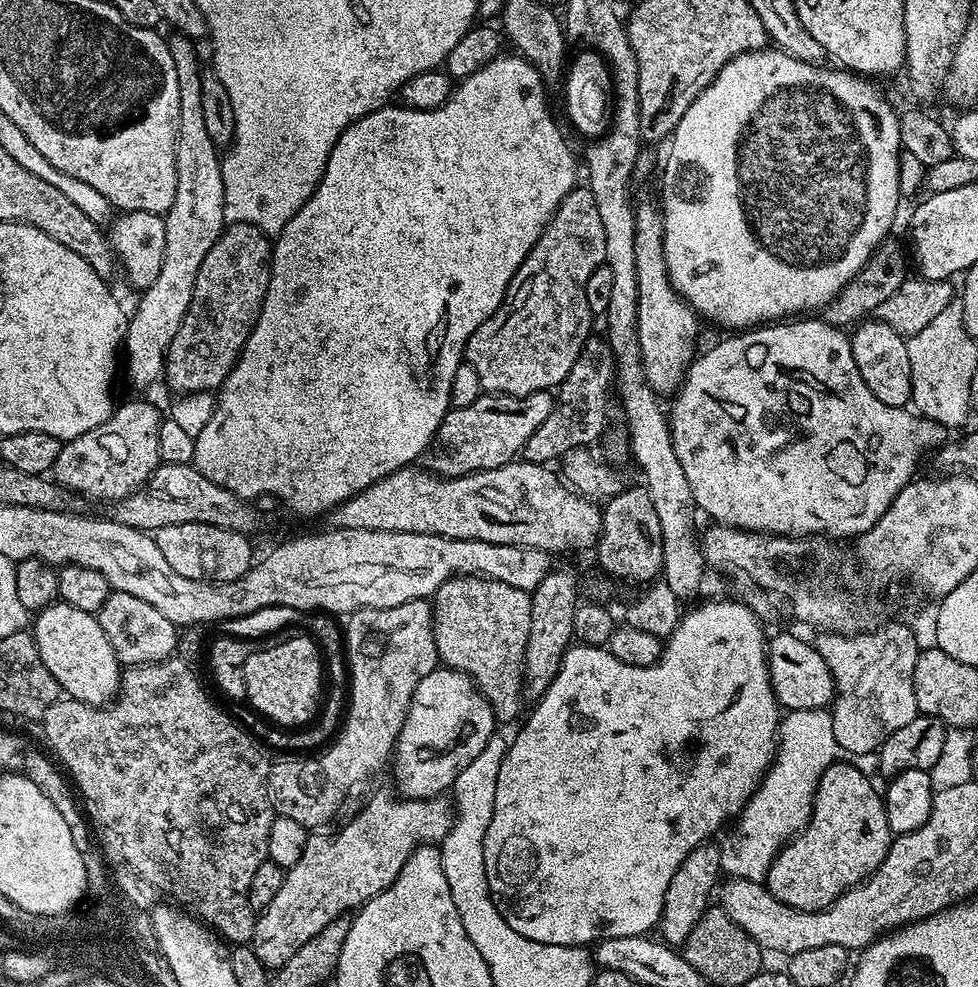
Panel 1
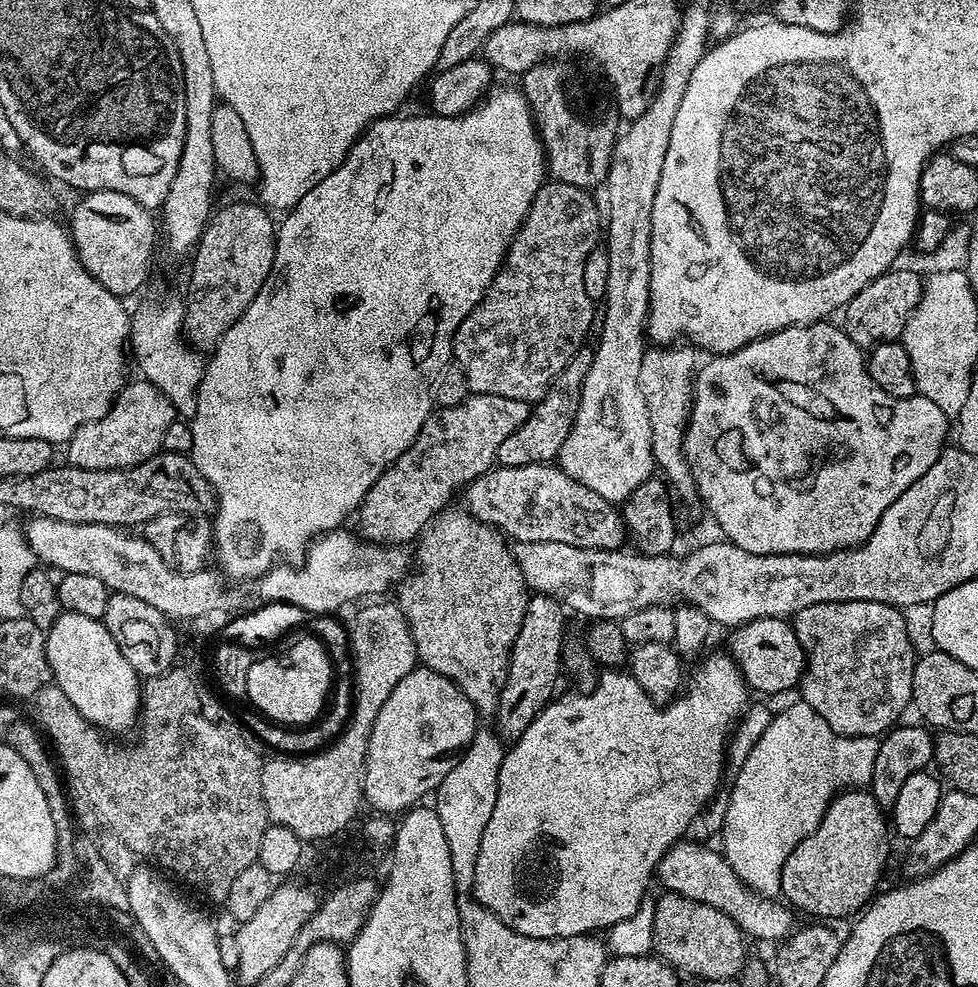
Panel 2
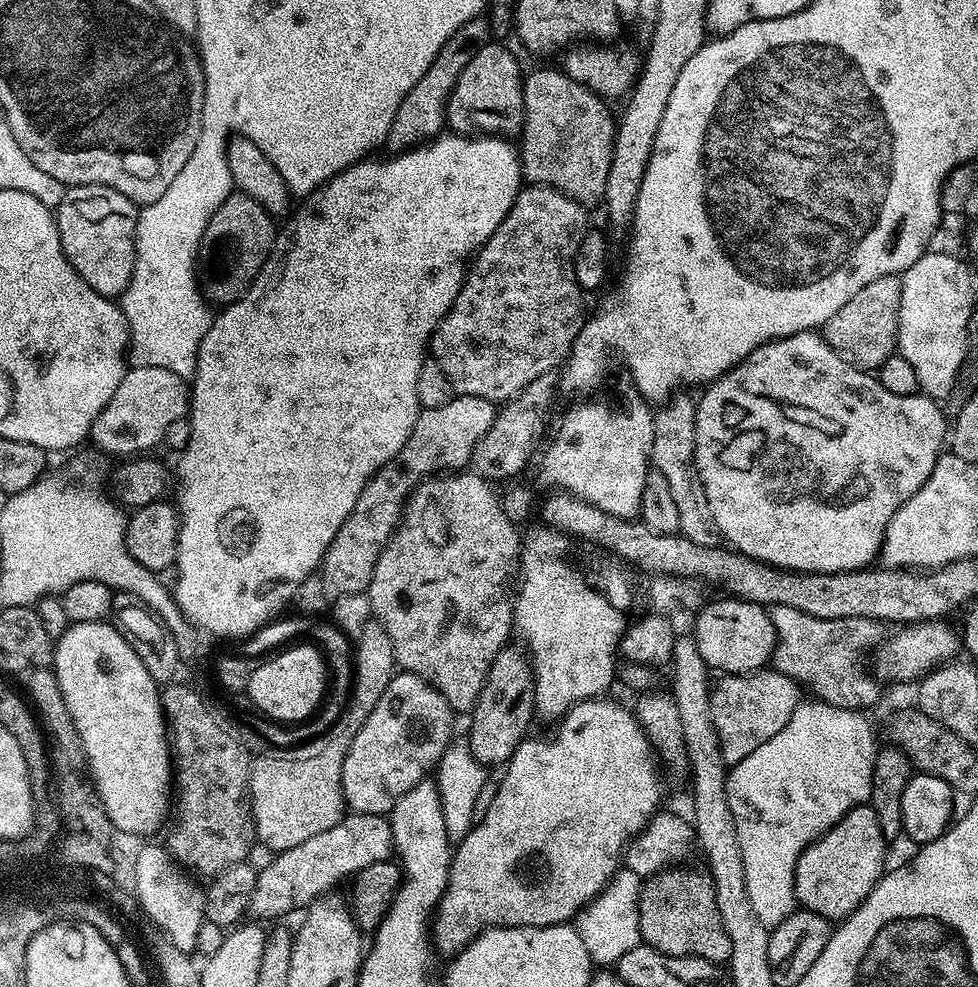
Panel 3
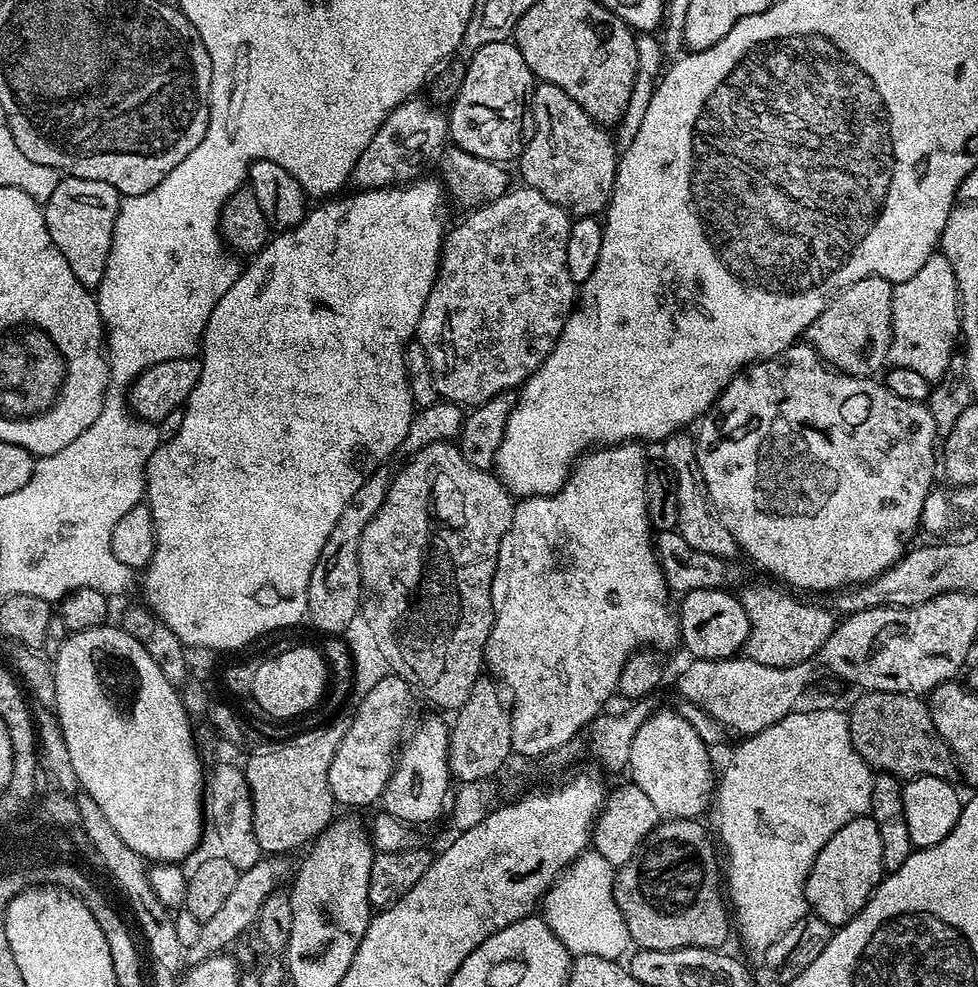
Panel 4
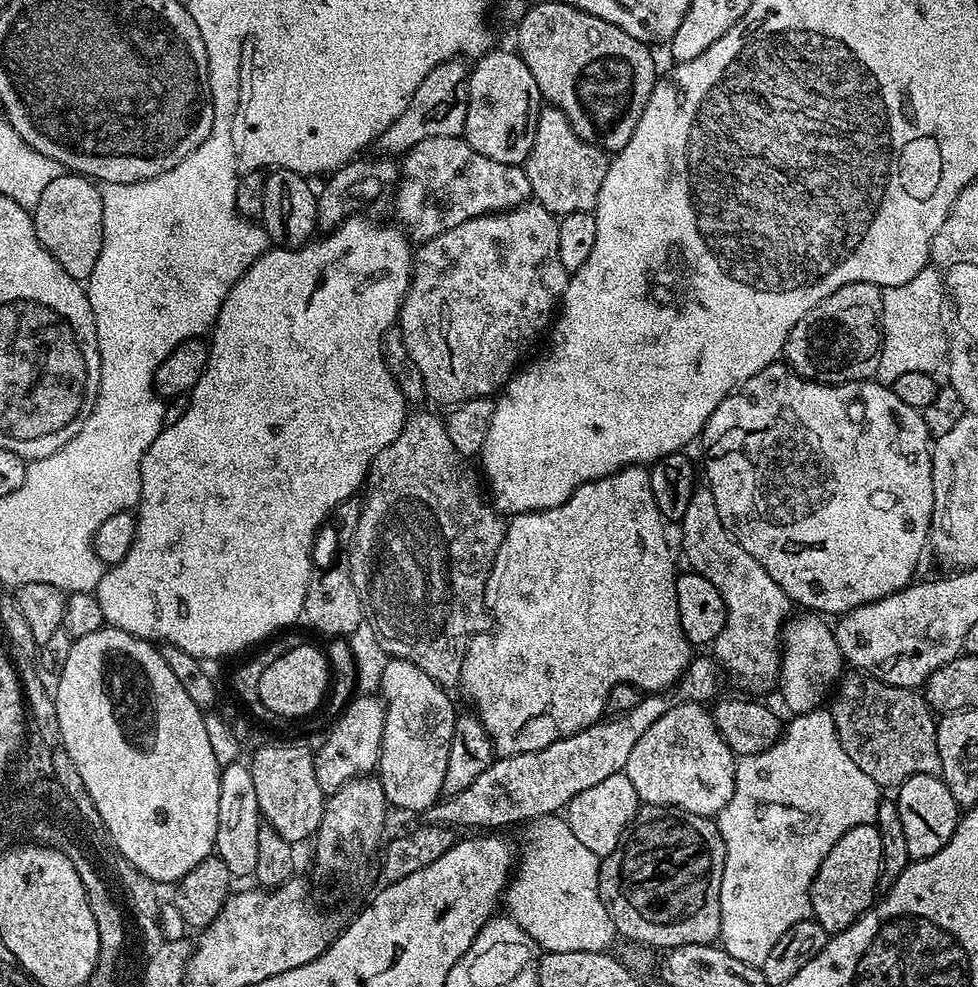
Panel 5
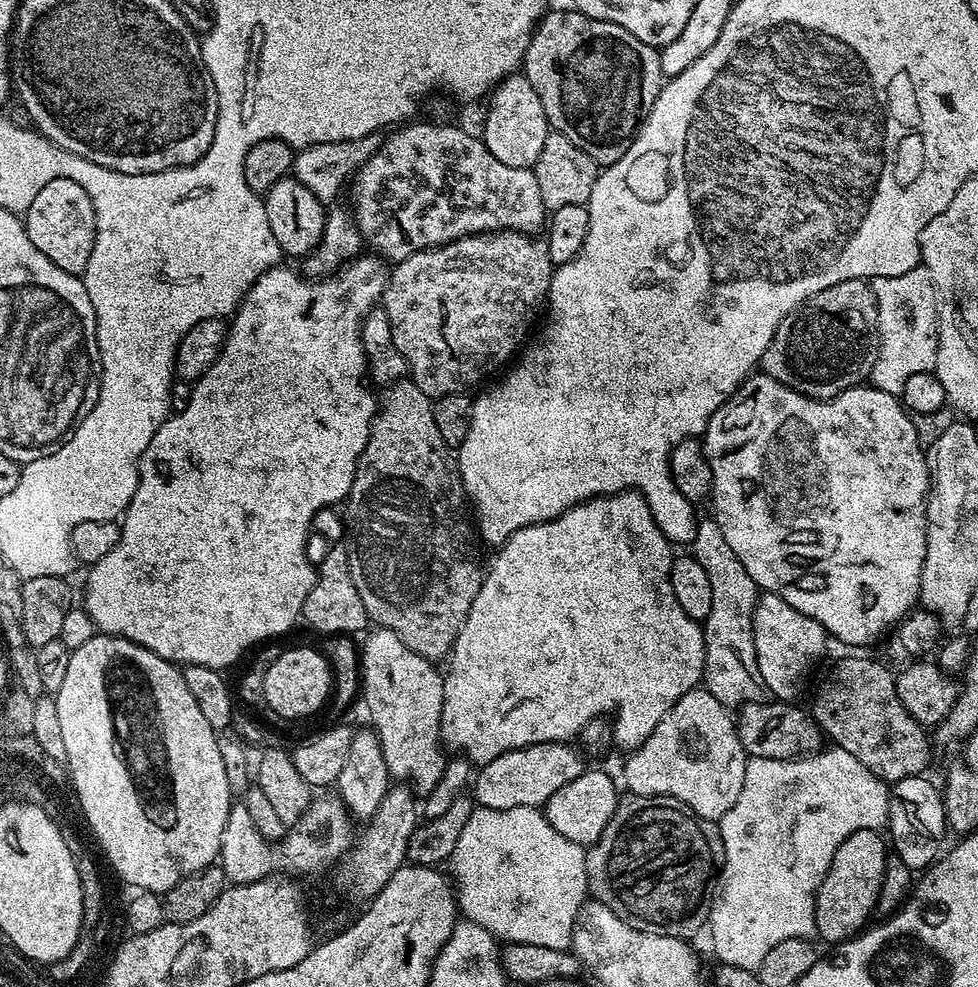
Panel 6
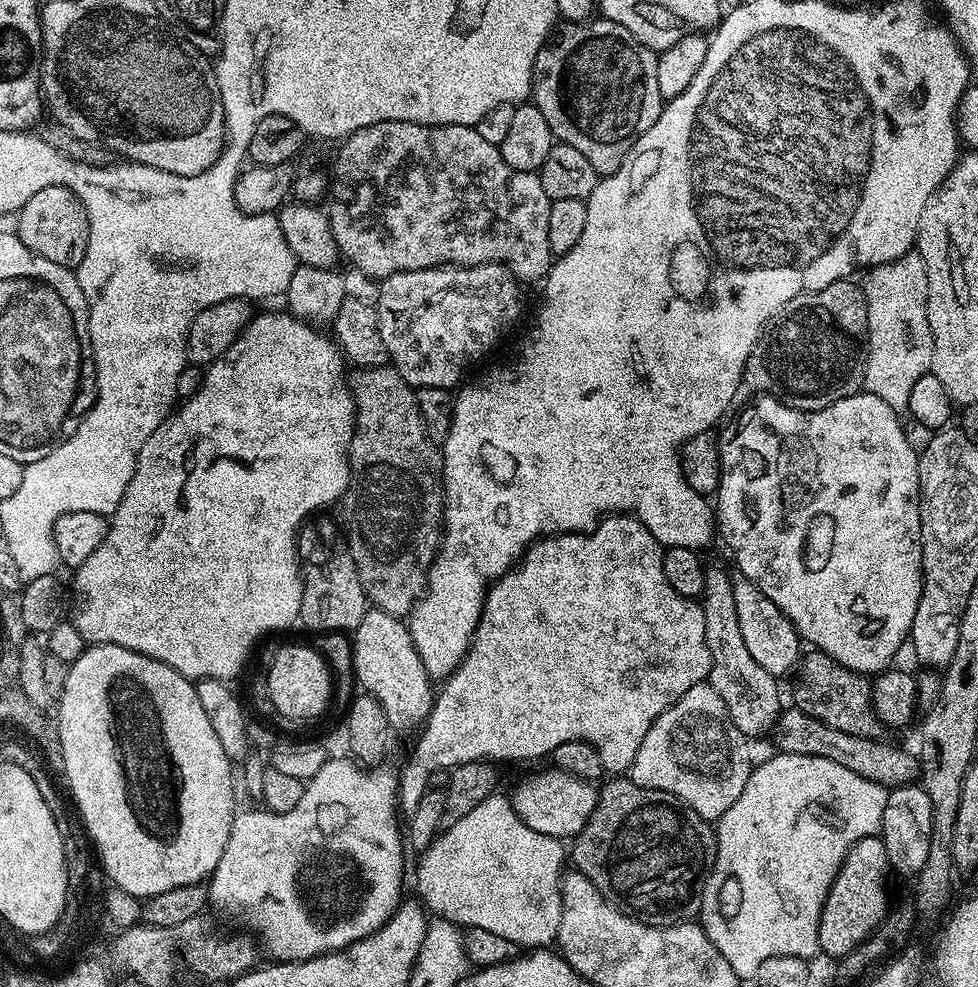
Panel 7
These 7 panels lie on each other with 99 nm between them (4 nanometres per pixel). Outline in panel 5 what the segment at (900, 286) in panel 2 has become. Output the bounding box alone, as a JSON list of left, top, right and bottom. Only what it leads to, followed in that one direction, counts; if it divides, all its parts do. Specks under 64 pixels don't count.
[782,284,882,384]

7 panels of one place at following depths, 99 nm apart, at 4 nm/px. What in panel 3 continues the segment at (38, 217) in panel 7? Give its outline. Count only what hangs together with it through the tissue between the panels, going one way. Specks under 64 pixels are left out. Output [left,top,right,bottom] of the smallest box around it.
[54,184,137,298]

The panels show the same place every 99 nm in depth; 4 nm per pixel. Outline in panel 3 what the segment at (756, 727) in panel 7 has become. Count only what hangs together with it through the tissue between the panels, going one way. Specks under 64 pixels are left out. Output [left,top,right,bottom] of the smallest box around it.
[652,390,886,704]

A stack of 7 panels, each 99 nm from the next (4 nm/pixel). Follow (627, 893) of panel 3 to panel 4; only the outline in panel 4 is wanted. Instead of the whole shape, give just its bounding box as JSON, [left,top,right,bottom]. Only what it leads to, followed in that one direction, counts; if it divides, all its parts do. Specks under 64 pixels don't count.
[542,850,629,960]

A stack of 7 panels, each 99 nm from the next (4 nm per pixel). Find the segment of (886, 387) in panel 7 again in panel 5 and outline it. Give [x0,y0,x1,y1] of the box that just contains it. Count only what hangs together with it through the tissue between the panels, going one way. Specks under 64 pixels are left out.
[875,266,950,385]

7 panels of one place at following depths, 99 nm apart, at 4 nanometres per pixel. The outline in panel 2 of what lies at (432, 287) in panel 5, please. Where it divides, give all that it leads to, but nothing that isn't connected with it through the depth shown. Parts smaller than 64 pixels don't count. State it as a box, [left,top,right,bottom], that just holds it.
[452,182,602,402]

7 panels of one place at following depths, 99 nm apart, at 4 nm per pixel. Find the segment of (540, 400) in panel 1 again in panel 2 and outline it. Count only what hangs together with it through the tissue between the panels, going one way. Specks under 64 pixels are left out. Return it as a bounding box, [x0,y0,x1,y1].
[358,392,529,546]

